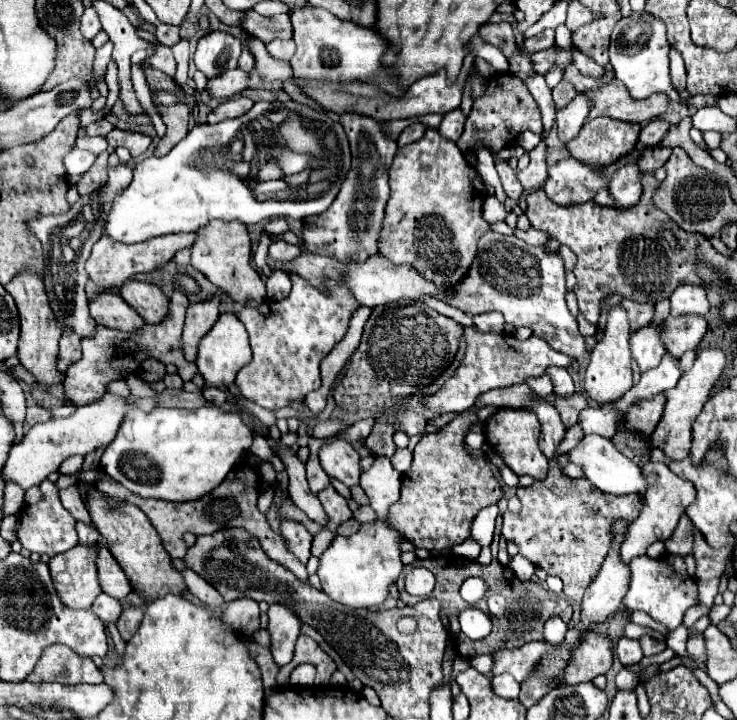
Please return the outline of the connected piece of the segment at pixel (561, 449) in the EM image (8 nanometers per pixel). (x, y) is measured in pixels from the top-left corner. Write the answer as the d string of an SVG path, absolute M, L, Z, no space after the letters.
M577 423L568 429L563 442L557 448L558 454L565 454L575 448L583 439L584 433L580 425Z

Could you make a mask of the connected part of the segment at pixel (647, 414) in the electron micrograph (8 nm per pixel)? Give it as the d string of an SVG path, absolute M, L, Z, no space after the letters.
M665 392L645 400L637 400L627 414L629 428L637 428L637 432L645 432L645 436L649 436L651 430L655 430L655 426L659 424L663 408L665 408Z

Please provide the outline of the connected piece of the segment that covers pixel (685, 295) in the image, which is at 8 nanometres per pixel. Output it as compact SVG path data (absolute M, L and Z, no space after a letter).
M683 284L671 294L671 316L683 316L683 314L699 314L707 316L709 302L705 296L705 290L695 284Z

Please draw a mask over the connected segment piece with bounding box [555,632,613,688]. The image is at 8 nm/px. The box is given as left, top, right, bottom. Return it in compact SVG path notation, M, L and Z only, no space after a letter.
M585 632L577 648L573 648L565 674L559 678L555 688L563 684L579 684L593 680L597 674L605 674L611 662L613 662L613 654L611 654L609 638L593 632Z

